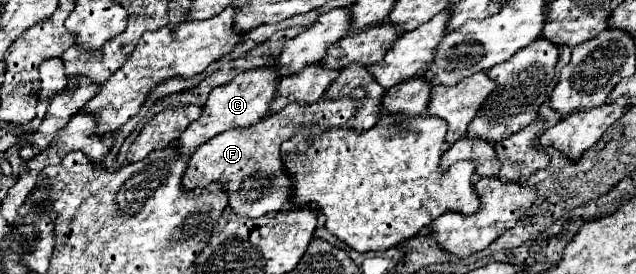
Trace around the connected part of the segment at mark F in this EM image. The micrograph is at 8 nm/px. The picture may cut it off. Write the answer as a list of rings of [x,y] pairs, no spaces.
[[[354,87],[350,91],[350,97],[340,99],[328,99],[322,97],[318,103],[292,103],[278,113],[272,113],[264,119],[260,119],[256,125],[250,127],[238,127],[224,131],[222,135],[216,135],[208,139],[202,147],[194,151],[190,157],[188,169],[182,177],[184,189],[204,187],[212,181],[220,181],[228,189],[228,207],[236,211],[238,215],[266,215],[268,211],[280,211],[290,203],[292,197],[292,183],[284,183],[284,171],[282,171],[282,157],[280,157],[280,145],[282,141],[290,139],[294,131],[298,131],[300,125],[320,121],[324,127],[340,125],[344,127],[354,111],[358,111],[360,101],[364,101],[366,89]]]

